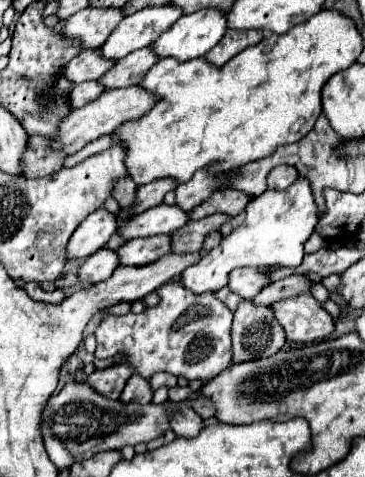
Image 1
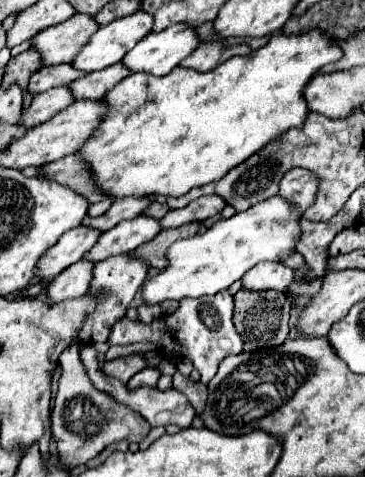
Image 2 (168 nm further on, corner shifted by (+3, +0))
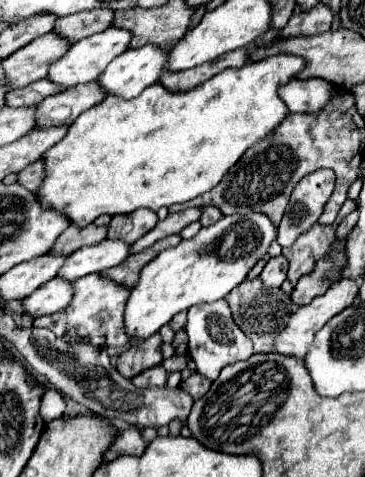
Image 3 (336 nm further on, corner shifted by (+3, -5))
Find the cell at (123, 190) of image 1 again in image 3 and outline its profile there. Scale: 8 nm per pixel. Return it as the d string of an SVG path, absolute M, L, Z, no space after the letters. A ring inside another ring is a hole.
M39 160L39 162L27 166L23 172L19 172L19 180L17 182L21 186L25 186L27 190L37 192L39 186L43 184L43 180L45 180L45 162Z

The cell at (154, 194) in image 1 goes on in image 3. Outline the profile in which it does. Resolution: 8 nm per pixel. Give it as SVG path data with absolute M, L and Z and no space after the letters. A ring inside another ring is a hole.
M71 224L55 242L55 246L51 248L53 254L71 254L83 246L91 246L101 242L103 238L107 238L107 230L109 226L95 226L95 224L87 224L87 226L77 226Z

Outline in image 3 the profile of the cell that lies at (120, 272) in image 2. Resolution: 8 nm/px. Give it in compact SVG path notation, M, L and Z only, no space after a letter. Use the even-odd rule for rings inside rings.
M91 274L75 280L75 296L71 304L55 314L49 316L39 316L33 320L35 328L49 328L57 338L63 342L75 344L75 342L87 342L100 348L125 346L127 344L127 334L125 334L125 322L123 322L123 312L127 306L127 298L133 288L115 284L113 280L101 276L101 274Z

